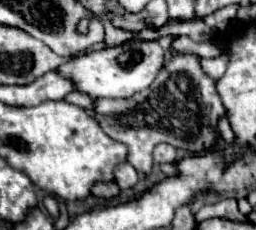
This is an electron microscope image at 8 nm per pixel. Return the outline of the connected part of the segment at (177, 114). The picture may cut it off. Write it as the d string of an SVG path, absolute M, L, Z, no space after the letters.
M174 55L154 83L132 95L132 99L98 99L94 101L96 119L104 131L128 145L128 163L136 167L144 177L152 173L152 151L158 143L168 143L176 149L184 149L190 155L200 155L214 149L220 131L218 119L226 117L226 107L216 91L216 79L208 77L200 67L198 55Z

